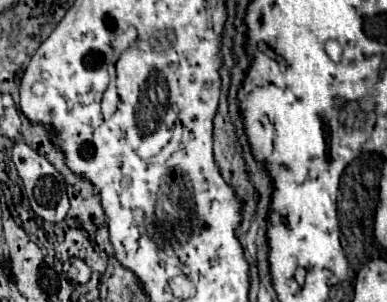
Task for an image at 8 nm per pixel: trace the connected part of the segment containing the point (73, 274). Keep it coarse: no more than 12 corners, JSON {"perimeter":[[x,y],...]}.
{"perimeter":[[72,259],[64,265],[70,283],[88,283],[92,271],[86,261]]}

